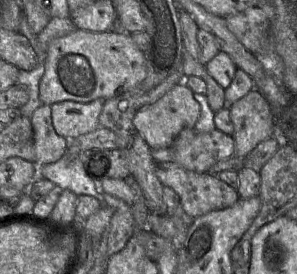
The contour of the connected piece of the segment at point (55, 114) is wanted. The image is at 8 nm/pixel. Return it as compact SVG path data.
M97 98L88 103L67 100L52 104L52 124L55 131L69 141L97 129L104 103L104 99Z

